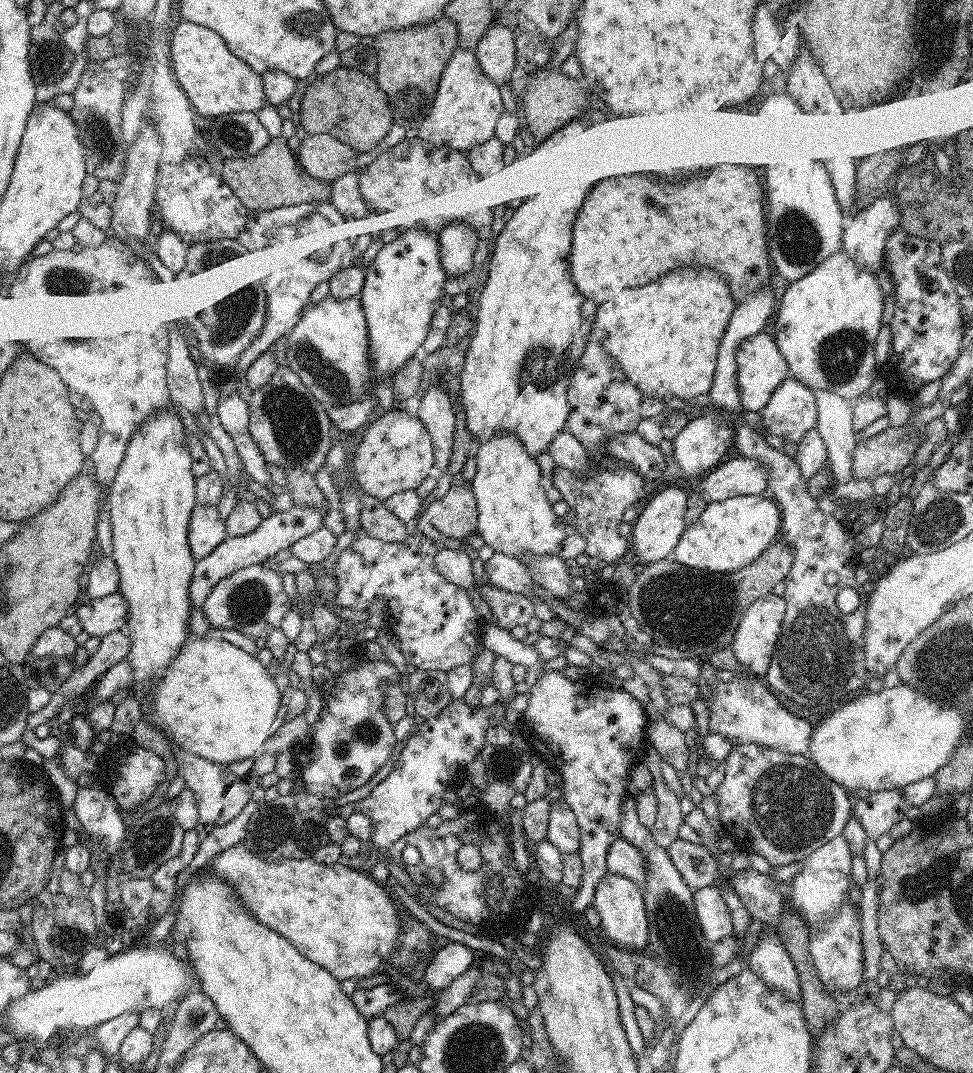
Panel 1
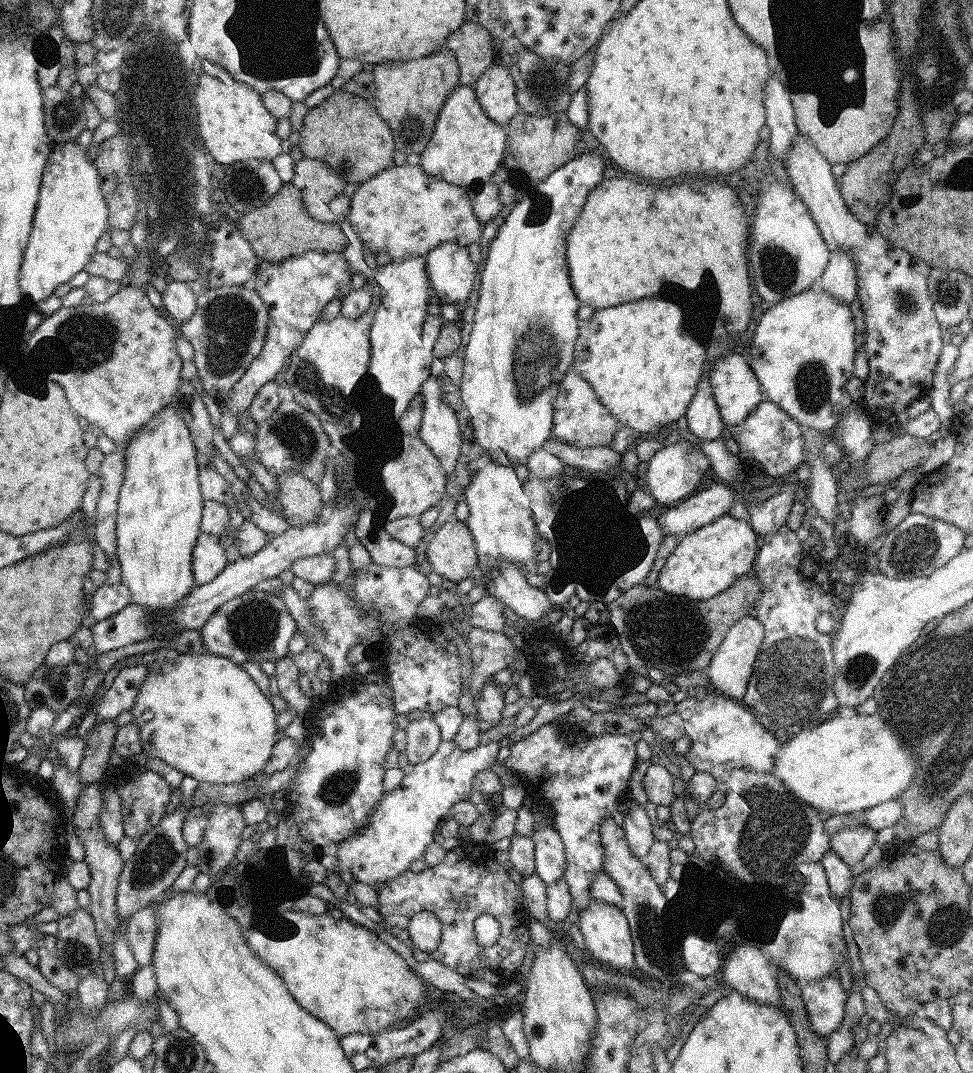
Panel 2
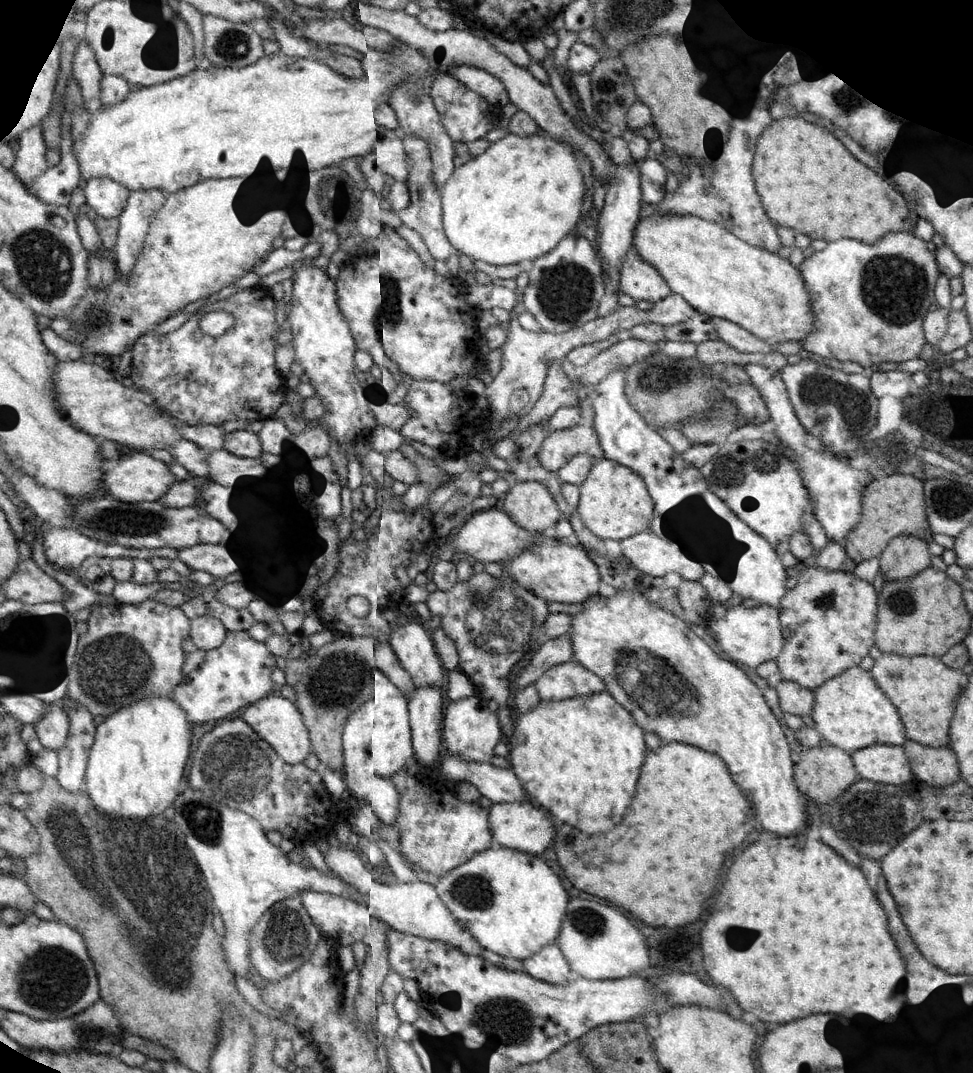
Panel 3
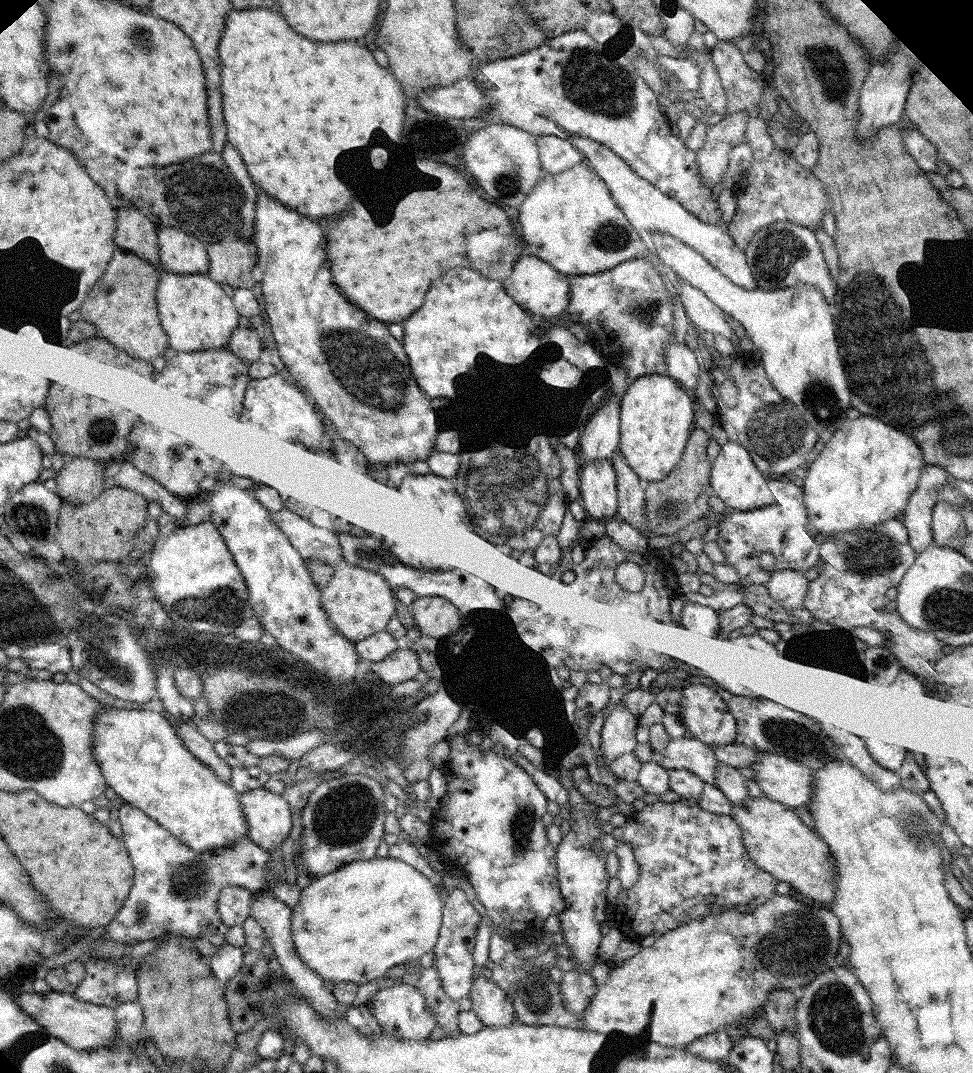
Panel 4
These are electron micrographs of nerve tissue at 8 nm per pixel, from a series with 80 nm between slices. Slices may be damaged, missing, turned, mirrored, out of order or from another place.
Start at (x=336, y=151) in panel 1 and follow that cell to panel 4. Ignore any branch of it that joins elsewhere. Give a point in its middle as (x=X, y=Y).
(x=81, y=480)

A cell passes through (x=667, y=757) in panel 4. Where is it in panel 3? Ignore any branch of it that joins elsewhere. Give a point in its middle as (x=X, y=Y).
(x=227, y=471)

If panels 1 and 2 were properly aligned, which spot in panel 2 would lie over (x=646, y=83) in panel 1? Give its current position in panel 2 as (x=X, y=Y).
(x=651, y=131)

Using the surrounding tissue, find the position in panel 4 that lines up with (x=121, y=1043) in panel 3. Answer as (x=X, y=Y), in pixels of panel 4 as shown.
(x=962, y=194)

